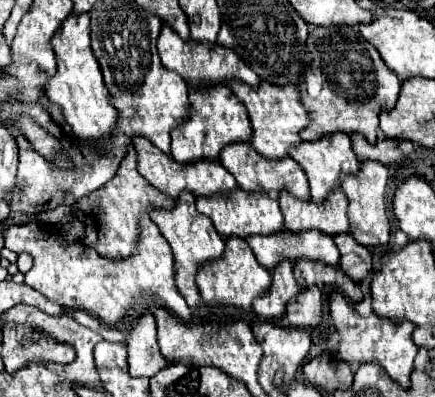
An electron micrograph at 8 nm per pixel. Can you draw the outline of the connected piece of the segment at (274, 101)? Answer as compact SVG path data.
M227 80L227 86L233 90L233 94L247 106L249 120L251 120L251 146L265 158L283 158L287 156L289 146L297 146L301 142L299 130L303 130L309 124L309 114L299 104L299 90L293 84L287 86L273 86L267 80L261 80L259 88L253 90L249 84L243 84L241 80Z

